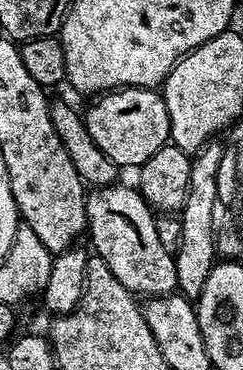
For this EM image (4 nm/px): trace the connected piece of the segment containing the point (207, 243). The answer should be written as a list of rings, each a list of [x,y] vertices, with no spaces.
[[[211,141],[193,156],[187,199],[178,217],[181,234],[174,252],[176,286],[181,296],[191,301],[200,297],[206,278],[216,264],[214,209],[218,207],[217,175],[222,155],[223,144]]]

